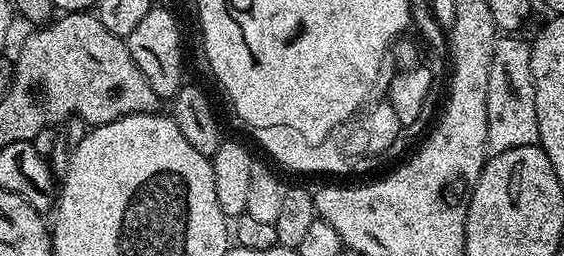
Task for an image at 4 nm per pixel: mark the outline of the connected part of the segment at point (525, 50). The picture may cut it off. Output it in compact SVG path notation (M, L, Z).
M521 36L498 37L493 49L491 76L487 84L487 140L489 141L488 149L493 154L520 146L531 146L537 142L539 124L535 108L535 80L531 76L531 46L528 41L524 42L517 37Z

